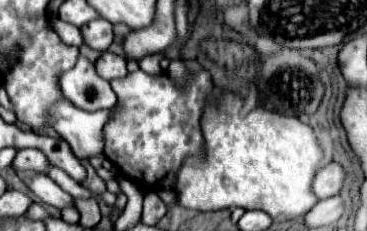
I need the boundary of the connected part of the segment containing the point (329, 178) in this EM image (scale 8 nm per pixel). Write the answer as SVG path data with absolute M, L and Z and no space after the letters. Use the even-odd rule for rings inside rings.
M331 161L317 173L317 179L313 181L313 191L319 199L333 197L341 191L343 179L345 179L345 169L341 167L341 163Z

